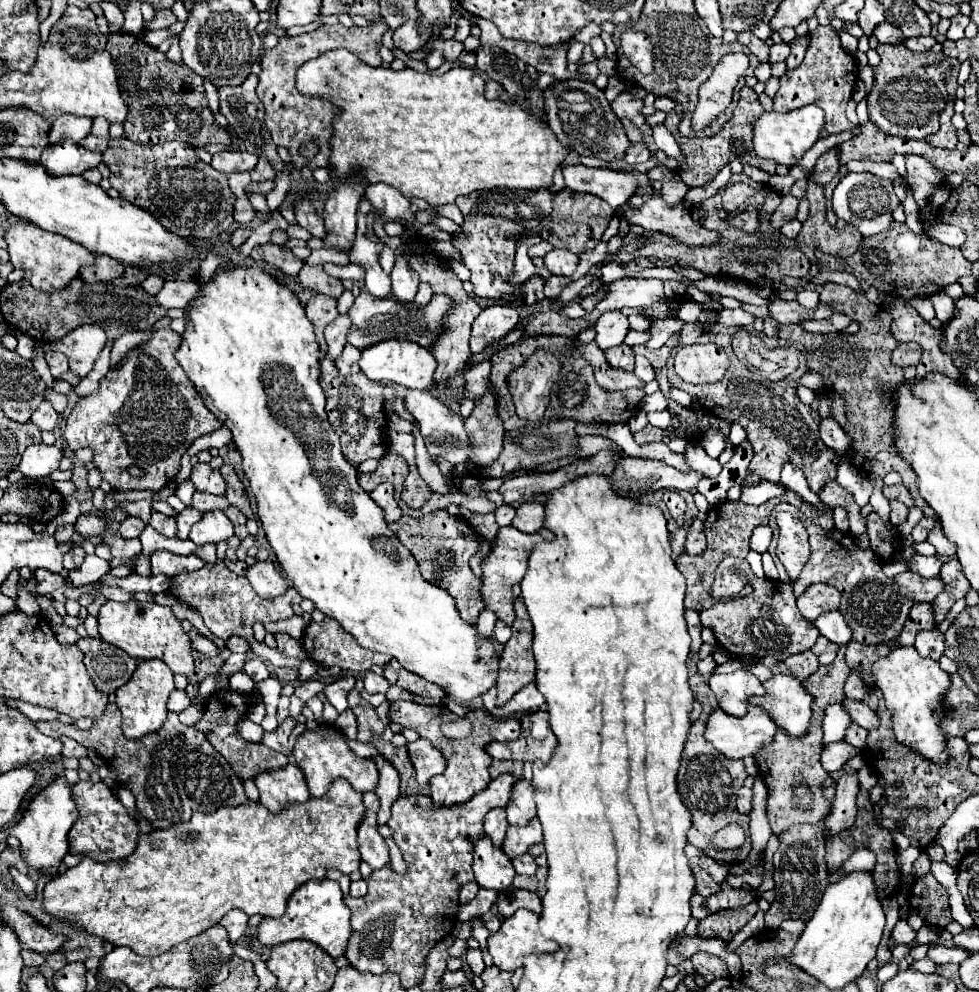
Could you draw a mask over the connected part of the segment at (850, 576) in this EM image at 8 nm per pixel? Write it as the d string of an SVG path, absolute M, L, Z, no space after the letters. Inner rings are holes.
M789 503L778 504L773 509L769 519L769 526L773 531L773 537L768 552L772 555L777 567L779 573L778 580L789 582L786 570L775 554L775 547L778 542L776 516L781 510L786 510L796 514L798 517L803 517L803 522L805 522L807 532L809 532L809 544L811 544L811 560L803 568L799 580L793 582L795 596L801 596L809 588L809 584L813 584L813 582L831 584L831 586L835 586L841 592L839 612L843 614L843 618L851 626L855 642L859 642L859 644L885 644L889 640L895 640L897 634L903 630L905 620L909 618L909 610L911 610L913 602L909 598L901 596L901 592L897 590L897 584L893 582L893 578L887 578L883 574L883 566L875 558L873 550L871 548L867 548L867 550L859 548L859 544L853 540L851 534L839 532L837 528L823 530L823 528L815 526L797 507Z

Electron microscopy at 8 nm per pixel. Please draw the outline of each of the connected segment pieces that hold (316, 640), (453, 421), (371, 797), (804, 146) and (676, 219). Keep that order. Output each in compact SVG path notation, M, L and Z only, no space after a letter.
M327 618L319 624L309 624L301 640L307 656L319 666L339 666L343 670L365 672L375 664L375 654L359 646L359 642L341 630L341 624Z
M405 390L405 404L411 410L413 418L419 422L419 430L425 440L429 456L443 458L451 464L463 464L469 460L469 450L471 450L469 436L465 432L463 418L457 412L453 412L445 402L437 400L431 392L421 392L421 390Z
M375 792L363 794L365 804L365 818L359 824L357 830L357 844L361 858L375 870L389 864L389 848L385 840L377 832L377 810L379 810L379 798Z
M809 104L803 108L797 108L789 114L777 114L777 112L765 112L753 128L753 144L755 144L755 152L761 158L773 160L775 164L783 164L787 168L795 166L803 154L821 138L821 130L825 126L825 114L819 106Z
M653 196L647 200L637 212L623 210L627 214L627 222L639 224L645 230L661 232L665 236L677 238L677 242L685 246L711 246L717 242L717 232L705 230L693 222L689 208L675 206L669 208L661 196Z

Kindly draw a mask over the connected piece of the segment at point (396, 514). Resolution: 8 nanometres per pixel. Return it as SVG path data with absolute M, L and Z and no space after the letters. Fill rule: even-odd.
M383 482L379 484L373 492L371 492L371 498L383 508L385 512L385 522L391 524L395 520L399 520L403 516L397 500L395 500L395 494L393 494L393 484L391 482Z

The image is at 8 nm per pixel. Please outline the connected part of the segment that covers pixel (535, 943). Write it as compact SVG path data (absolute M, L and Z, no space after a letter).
M517 910L511 918L505 918L501 928L489 936L489 954L497 968L515 972L523 966L523 956L533 952L555 952L557 942L547 940L539 932L539 916L529 910Z

